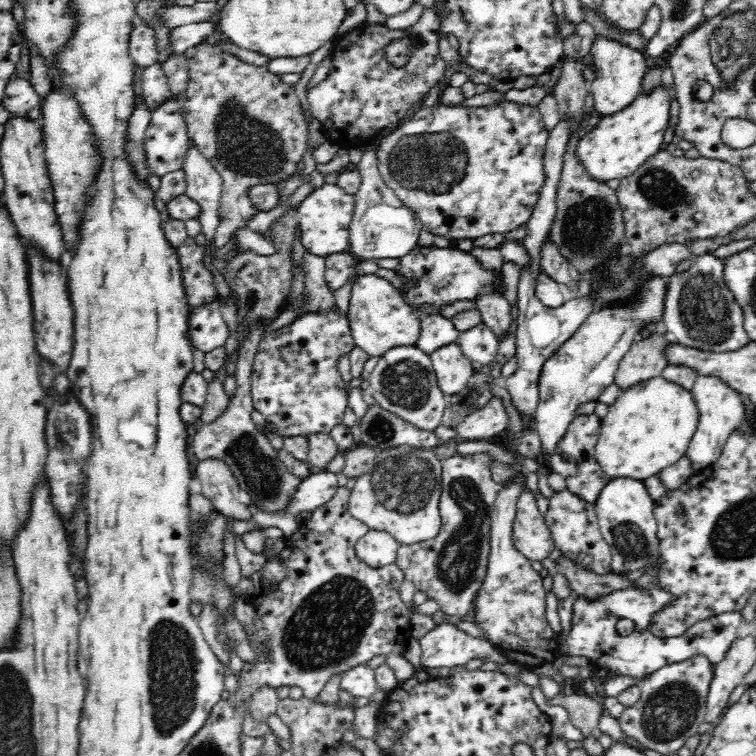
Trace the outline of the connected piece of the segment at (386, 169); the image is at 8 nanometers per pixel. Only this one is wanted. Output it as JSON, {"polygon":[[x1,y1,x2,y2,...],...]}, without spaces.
{"polygon":[[506,101,480,108,436,103,388,134,377,146,376,160,382,180,419,217,424,229,452,241,473,240,492,232,510,232,533,216,546,182,544,154,548,140,538,107]]}

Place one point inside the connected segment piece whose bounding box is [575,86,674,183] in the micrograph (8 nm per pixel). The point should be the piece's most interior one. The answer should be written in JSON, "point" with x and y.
{"point":[617,146]}

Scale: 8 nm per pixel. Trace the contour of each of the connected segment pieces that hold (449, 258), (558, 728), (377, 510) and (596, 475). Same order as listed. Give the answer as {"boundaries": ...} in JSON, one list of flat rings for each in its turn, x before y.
{"boundaries":[[[418,244,414,249,408,252,408,254,399,258,395,271,396,274,400,274,400,278,402,278,402,286,400,286,399,289,401,295,412,307,412,310,419,315,419,318,427,315,438,315,440,310,444,310,446,306,452,306,452,304,458,302,458,300,468,299,474,301,478,293,491,291,496,287,502,290,502,288,499,288,499,282,502,281,502,278,497,278,497,276,489,274,487,270,484,270,477,264,475,258,470,256,469,252,462,251,455,245,448,248,439,248,434,244,430,246]],[[532,689,532,696,534,703,544,712,552,723,552,730,550,735,564,736,569,741,582,741,582,732,578,728,574,728,572,722,568,718,568,712,564,706,553,705,550,706,545,700,541,689]],[[377,449,374,467,358,476,351,490,347,509,352,518,372,530,390,533,401,545,432,538,440,528,439,496,442,460,433,449]],[[595,413,576,415,568,428,567,435,558,444,558,450,552,456,545,457,549,464,549,472,556,472,563,476,567,489,571,494,585,500,588,504,595,504,602,488,609,482,594,454,597,436,599,435,600,420]]]}

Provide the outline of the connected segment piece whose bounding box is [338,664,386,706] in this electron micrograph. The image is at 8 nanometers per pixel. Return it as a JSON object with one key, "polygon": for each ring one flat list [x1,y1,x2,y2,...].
{"polygon":[[361,664,351,669,340,672,340,690,350,694,352,697,364,697,369,701,376,702,381,706,386,693,378,690,375,674,367,664]]}

